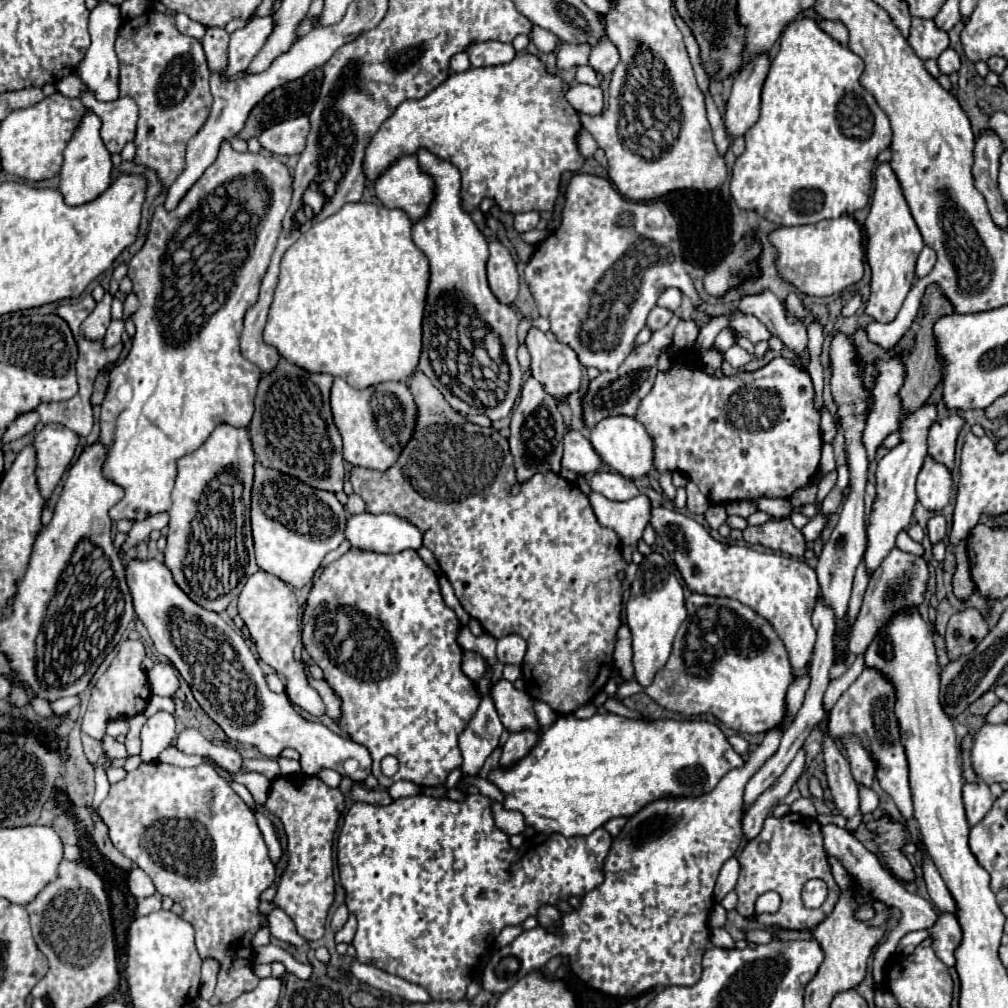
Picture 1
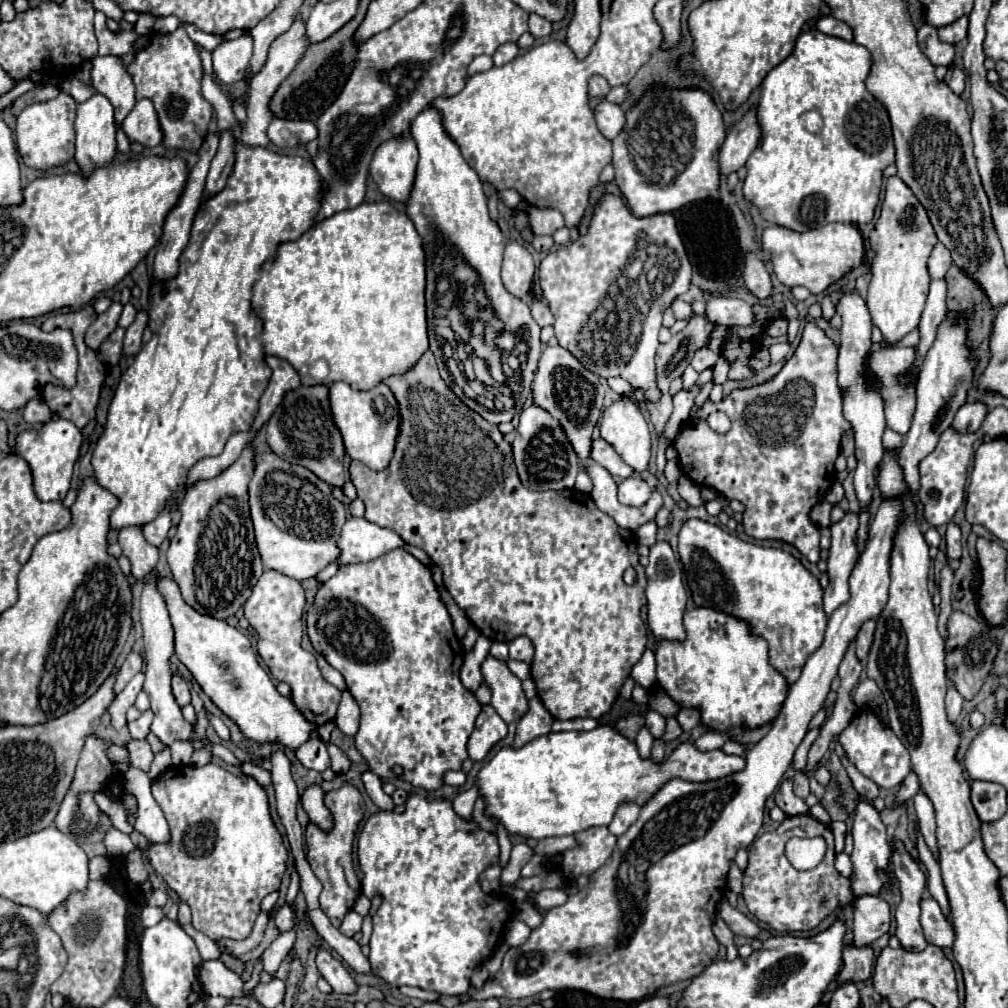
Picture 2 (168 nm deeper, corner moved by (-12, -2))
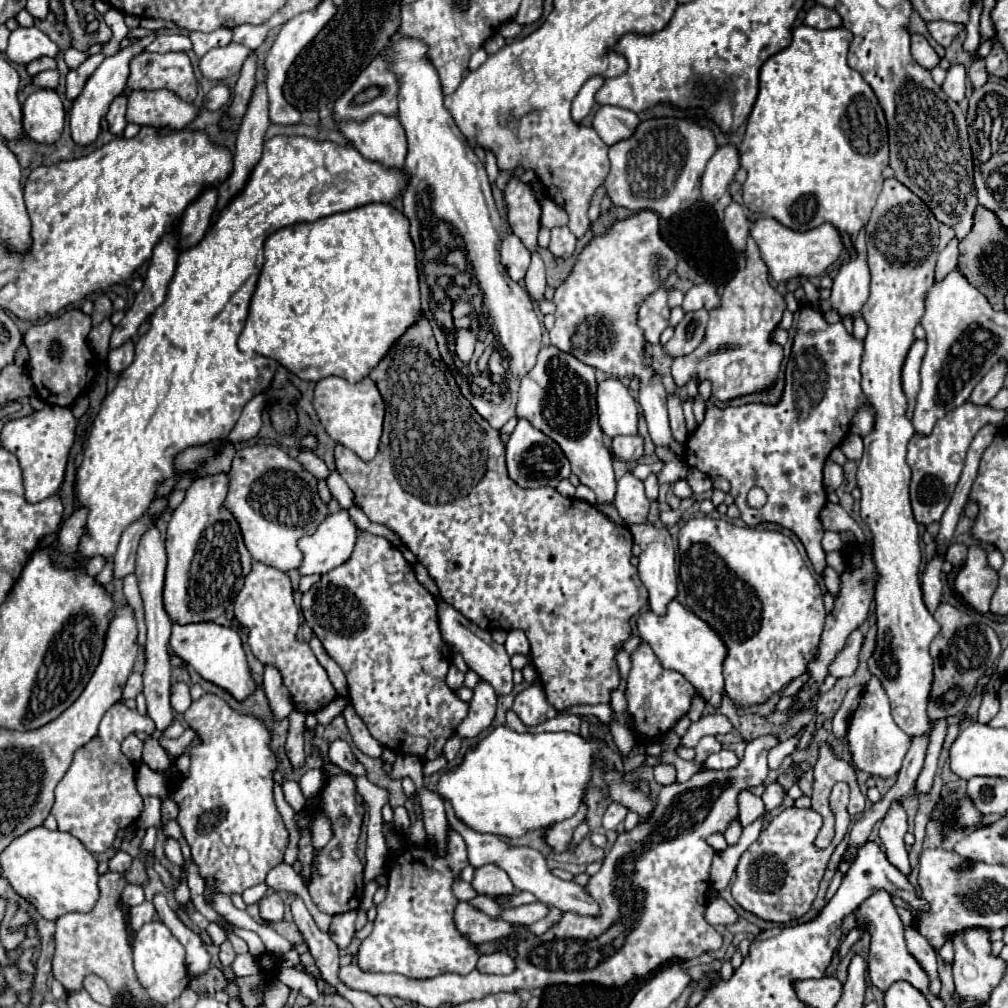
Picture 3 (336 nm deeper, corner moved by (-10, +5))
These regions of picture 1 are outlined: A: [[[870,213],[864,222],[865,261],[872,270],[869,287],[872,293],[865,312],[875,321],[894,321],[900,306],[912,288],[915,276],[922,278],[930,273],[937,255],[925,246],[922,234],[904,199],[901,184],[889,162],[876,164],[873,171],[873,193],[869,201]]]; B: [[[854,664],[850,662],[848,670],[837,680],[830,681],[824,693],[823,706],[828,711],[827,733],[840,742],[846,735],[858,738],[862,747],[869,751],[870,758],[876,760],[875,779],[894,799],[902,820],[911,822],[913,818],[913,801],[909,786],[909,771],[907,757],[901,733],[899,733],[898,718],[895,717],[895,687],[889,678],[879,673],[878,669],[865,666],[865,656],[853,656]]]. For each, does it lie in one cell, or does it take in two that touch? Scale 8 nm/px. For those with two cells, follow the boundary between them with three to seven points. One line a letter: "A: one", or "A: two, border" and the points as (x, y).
A: two, border (924, 244), (915, 262), (915, 275)
B: two, border (865, 666), (846, 689), (828, 711)

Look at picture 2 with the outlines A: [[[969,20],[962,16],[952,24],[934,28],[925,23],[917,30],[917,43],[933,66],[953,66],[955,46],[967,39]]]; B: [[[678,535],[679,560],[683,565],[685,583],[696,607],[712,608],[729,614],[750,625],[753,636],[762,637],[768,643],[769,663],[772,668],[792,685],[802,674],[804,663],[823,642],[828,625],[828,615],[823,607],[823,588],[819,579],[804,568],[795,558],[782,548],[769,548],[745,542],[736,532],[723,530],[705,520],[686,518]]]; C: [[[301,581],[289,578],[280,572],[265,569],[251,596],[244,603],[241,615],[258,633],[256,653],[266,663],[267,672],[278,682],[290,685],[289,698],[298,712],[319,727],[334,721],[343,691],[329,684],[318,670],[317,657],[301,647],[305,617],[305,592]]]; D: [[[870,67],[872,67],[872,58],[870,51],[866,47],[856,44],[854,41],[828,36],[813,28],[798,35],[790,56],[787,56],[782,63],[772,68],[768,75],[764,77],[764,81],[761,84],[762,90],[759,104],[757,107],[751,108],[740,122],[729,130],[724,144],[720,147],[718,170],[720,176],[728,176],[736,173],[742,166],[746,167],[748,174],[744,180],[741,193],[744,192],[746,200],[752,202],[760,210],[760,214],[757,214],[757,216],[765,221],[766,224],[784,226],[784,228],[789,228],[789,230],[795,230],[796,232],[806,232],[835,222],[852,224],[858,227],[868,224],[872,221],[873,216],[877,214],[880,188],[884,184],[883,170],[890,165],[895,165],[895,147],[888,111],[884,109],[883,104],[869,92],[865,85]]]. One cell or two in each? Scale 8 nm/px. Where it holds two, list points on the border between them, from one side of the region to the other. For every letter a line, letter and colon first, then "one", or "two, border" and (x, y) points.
A: two, border (937, 29), (937, 36), (942, 41), (951, 43), (954, 47)
B: one
C: one
D: two, border (757, 107), (755, 111), (760, 139), (745, 161), (745, 165)

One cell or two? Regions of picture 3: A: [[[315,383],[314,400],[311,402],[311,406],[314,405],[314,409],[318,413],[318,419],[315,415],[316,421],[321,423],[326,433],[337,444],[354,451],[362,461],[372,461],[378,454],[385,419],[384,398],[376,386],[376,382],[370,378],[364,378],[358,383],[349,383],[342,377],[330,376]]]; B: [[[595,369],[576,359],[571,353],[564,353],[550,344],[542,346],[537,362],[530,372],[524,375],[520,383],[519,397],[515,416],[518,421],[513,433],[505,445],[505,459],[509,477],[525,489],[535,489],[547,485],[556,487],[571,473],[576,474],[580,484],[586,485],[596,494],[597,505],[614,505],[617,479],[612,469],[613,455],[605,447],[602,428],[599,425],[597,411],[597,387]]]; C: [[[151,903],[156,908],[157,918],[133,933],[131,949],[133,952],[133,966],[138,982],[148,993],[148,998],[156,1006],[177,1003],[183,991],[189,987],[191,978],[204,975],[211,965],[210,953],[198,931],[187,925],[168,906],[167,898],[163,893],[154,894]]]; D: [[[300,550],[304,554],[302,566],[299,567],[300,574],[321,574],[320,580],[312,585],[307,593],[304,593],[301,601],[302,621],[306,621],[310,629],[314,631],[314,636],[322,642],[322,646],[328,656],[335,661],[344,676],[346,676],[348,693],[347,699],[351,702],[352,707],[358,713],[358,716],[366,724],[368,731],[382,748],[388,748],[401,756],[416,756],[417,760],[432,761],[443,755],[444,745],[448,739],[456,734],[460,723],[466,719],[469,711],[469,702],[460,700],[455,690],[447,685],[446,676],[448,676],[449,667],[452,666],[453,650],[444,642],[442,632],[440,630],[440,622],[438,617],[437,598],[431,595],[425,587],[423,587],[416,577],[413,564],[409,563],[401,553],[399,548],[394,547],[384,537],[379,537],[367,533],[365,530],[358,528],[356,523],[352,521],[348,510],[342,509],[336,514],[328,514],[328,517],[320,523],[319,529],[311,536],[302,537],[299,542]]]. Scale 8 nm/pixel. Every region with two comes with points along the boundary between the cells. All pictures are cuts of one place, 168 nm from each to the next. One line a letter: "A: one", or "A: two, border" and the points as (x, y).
A: one
B: two, border (518, 418), (527, 418), (562, 449), (569, 462), (571, 472)
C: two, border (157, 918), (183, 946), (185, 967), (191, 977)
D: two, border (362, 530), (355, 542), (351, 555), (341, 564), (321, 574)

